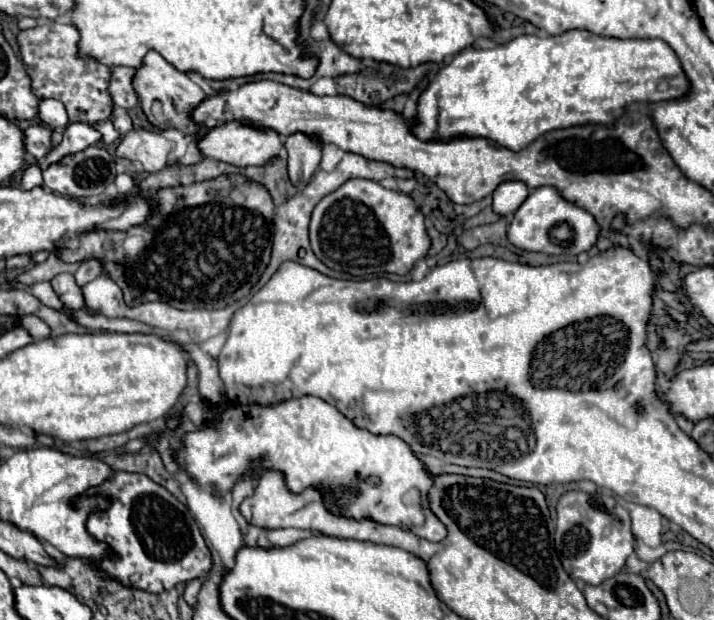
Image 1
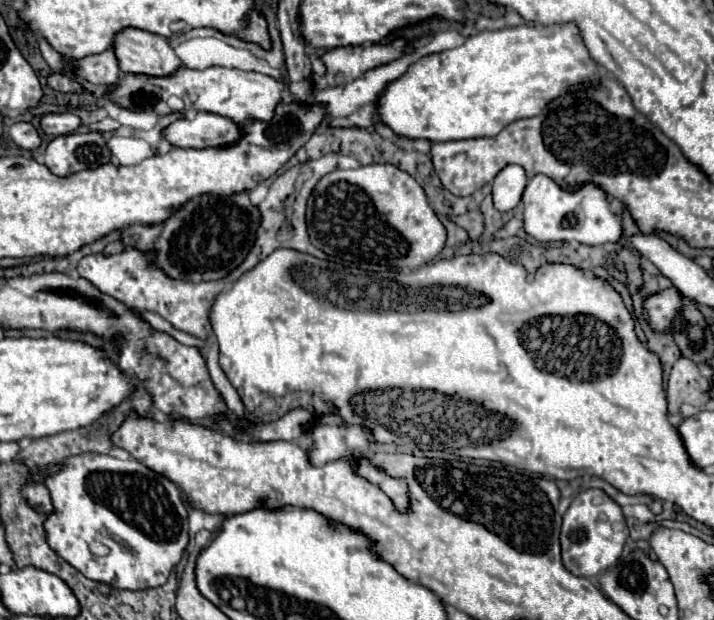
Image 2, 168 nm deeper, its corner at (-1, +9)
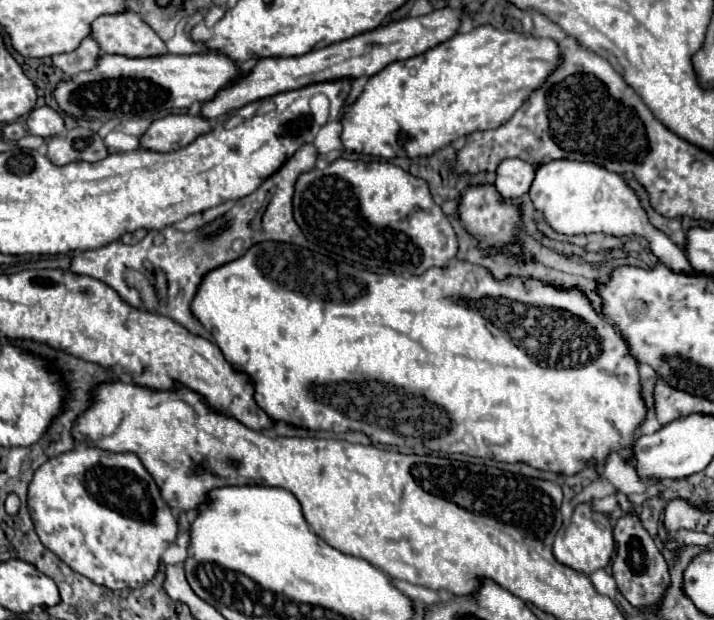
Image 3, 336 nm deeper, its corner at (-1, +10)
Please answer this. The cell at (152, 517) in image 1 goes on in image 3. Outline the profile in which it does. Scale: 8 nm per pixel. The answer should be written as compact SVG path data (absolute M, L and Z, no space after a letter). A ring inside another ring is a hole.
M82 446L50 458L34 472L28 488L28 508L32 510L40 542L72 570L110 590L122 590L124 586L142 588L150 582L158 572L164 550L174 544L178 534L178 520L164 498L160 498L160 488L136 454L114 454Z

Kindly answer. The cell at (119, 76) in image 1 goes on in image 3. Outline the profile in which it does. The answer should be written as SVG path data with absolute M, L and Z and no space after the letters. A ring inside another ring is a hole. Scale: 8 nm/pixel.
M94 38L82 40L82 44L68 54L52 56L52 64L60 68L68 76L76 76L80 72L88 72L96 68L96 58L100 58L100 46L96 46Z

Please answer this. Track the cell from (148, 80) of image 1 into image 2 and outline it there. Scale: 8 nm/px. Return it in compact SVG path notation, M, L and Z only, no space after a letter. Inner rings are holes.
M126 27L114 37L114 55L124 73L146 75L172 75L182 61L162 35Z

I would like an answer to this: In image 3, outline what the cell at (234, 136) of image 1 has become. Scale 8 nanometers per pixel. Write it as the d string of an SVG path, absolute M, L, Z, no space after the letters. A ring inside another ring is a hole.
M170 114L150 124L146 134L142 136L142 148L156 152L172 152L192 144L198 136L208 134L210 130L212 130L210 120L202 116Z

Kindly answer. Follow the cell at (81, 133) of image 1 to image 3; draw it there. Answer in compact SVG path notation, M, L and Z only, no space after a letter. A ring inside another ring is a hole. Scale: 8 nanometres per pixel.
M40 106L40 108L34 108L26 120L26 126L30 130L30 134L34 136L42 136L42 138L50 138L50 136L56 136L60 134L66 126L64 126L64 120L62 116L52 110L50 106Z

